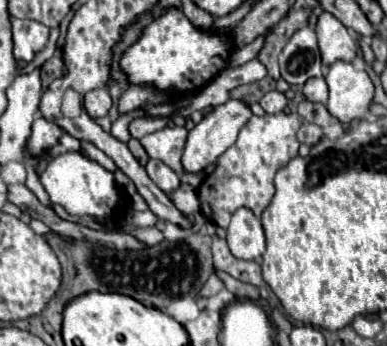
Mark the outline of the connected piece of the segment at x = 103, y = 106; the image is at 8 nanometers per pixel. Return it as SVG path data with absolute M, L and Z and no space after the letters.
M103 87L103 89L93 89L91 93L87 93L85 95L85 109L93 119L105 117L109 113L109 109L111 109L109 89Z

